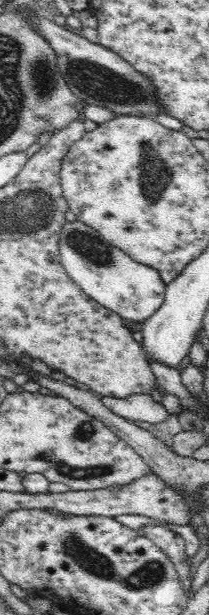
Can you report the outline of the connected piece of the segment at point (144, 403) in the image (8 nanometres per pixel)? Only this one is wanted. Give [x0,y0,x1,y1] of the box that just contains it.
[101,394,171,424]

